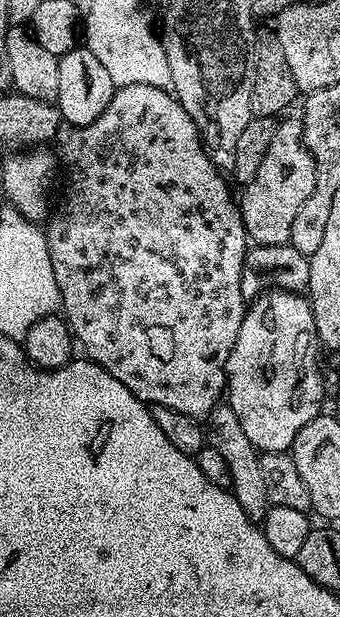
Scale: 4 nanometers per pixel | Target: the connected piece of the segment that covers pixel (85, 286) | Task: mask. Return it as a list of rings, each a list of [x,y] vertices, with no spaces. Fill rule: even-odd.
[[[129,85],[128,87],[118,88],[115,96],[109,101],[109,105],[105,105],[105,113],[101,113],[101,117],[97,117],[97,121],[93,121],[84,127],[64,126],[57,136],[58,143],[59,151],[57,150],[57,159],[61,164],[62,174],[63,171],[67,174],[67,188],[63,191],[63,200],[60,201],[59,208],[56,211],[54,208],[46,220],[45,234],[47,236],[49,257],[53,261],[53,277],[57,277],[61,311],[67,320],[68,327],[71,328],[72,336],[77,340],[78,346],[82,350],[84,347],[88,351],[84,352],[94,362],[100,363],[110,375],[117,377],[117,381],[121,381],[121,385],[125,385],[125,389],[129,389],[143,403],[148,405],[153,403],[165,405],[169,409],[177,409],[177,413],[185,413],[189,417],[202,420],[224,398],[227,385],[226,370],[229,353],[233,353],[233,345],[237,345],[237,333],[241,333],[241,321],[243,320],[245,310],[245,300],[241,293],[241,269],[243,268],[243,262],[249,250],[249,240],[247,238],[247,230],[243,224],[243,215],[239,212],[236,196],[231,196],[231,191],[227,188],[226,181],[223,180],[226,179],[224,172],[213,165],[213,161],[207,155],[207,150],[203,147],[203,140],[199,137],[199,130],[196,129],[195,123],[189,117],[189,113],[185,113],[185,109],[179,104],[179,100],[175,98],[174,94],[170,90],[162,87],[153,87],[151,85]]]

